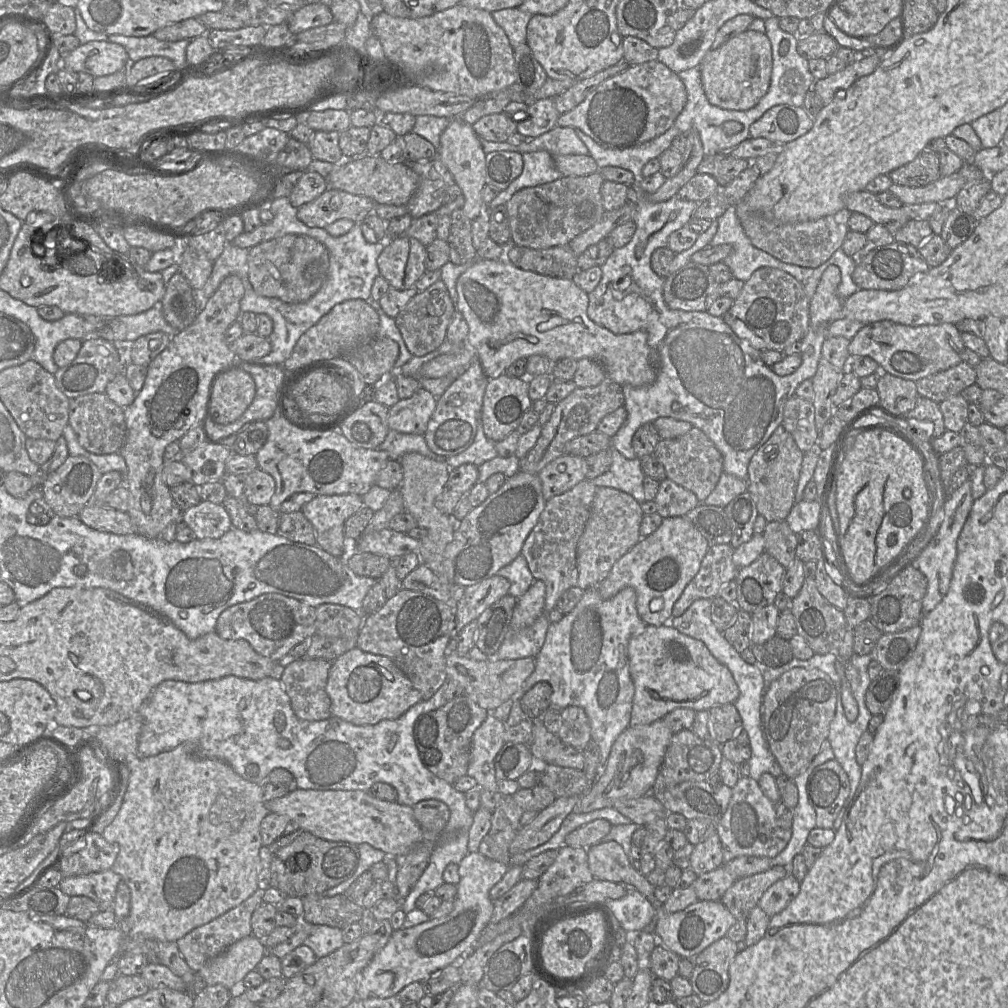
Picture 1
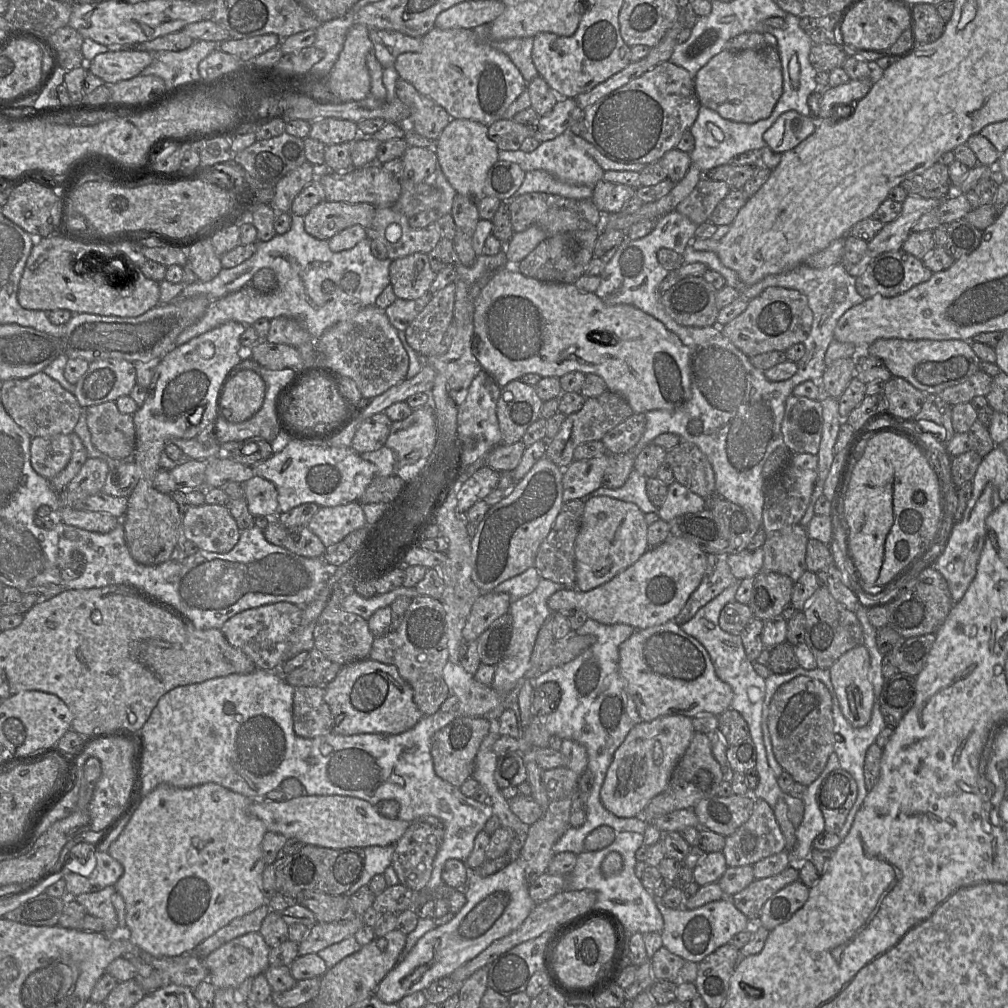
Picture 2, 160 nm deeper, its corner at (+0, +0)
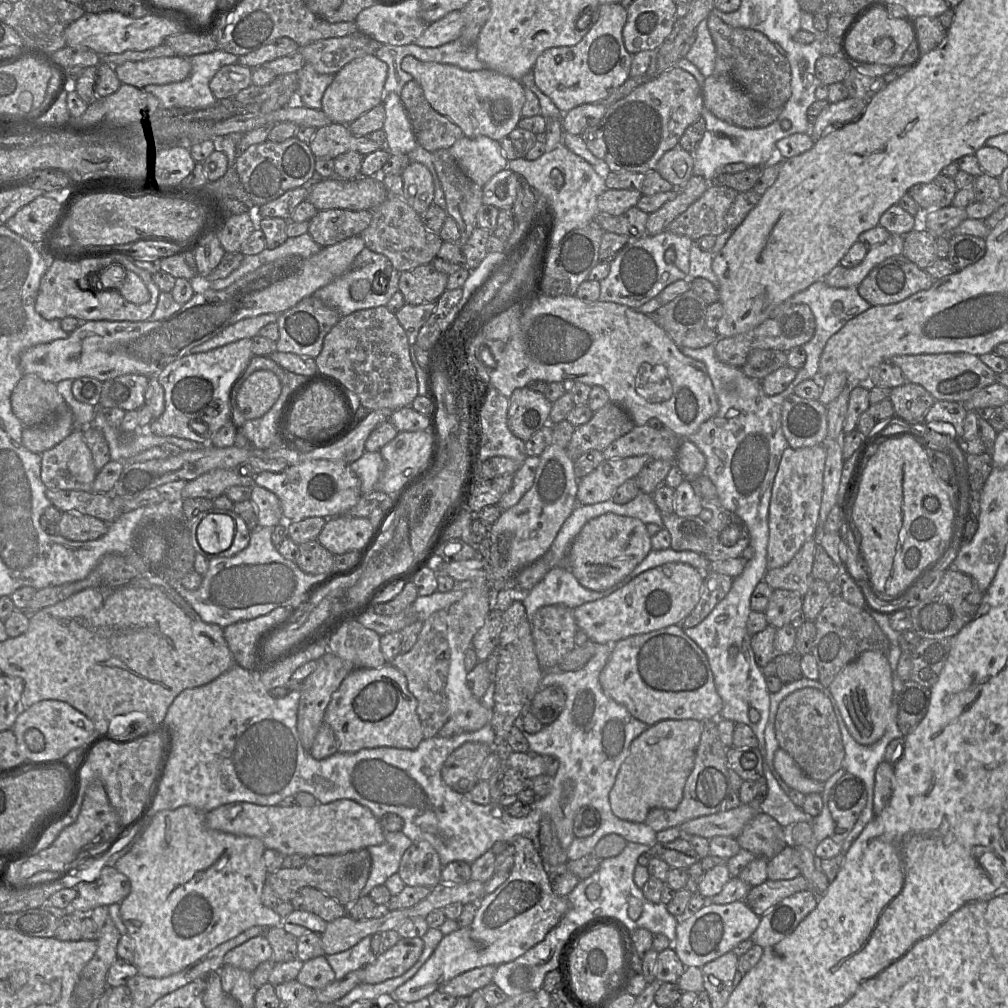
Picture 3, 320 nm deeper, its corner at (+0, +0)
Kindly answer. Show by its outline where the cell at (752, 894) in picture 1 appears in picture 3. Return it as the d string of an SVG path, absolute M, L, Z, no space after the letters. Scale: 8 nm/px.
M803 875L788 880L766 880L753 886L745 902L759 916L763 916L781 900L808 889L808 881Z

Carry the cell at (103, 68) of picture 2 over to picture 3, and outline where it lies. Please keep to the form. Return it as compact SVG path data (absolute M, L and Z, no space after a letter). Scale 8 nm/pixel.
M174 55L142 61L127 61L115 69L121 84L143 89L147 85L180 82L191 73L188 57Z

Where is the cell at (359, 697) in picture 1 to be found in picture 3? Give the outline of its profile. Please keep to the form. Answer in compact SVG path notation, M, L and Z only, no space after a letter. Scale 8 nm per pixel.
M393 665L354 668L332 694L324 723L333 730L340 753L378 747L414 750L424 740L417 706L405 675Z

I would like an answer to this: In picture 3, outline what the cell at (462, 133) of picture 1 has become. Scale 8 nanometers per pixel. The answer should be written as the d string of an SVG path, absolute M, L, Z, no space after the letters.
M462 136L449 151L462 171L481 187L495 174L508 168L508 159L500 143L487 136Z

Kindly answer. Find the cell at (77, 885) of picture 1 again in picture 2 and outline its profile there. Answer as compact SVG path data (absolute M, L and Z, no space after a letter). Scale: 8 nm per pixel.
M111 885L75 897L76 901L86 908L88 914L102 920L103 932L107 935L112 935L119 928L116 910L112 903L114 893L116 893L115 885Z

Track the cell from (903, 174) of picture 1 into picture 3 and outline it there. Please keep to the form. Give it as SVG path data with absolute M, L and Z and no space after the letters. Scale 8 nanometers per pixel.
M941 173L931 182L912 186L907 193L925 213L952 205L957 191L955 180Z

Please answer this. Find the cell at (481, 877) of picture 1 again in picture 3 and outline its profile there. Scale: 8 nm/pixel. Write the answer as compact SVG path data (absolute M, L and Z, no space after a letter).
M519 836L512 845L514 865L506 881L478 901L469 926L444 935L417 973L391 994L399 1003L426 999L451 979L471 969L515 960L541 942L568 911L569 901L553 892L540 850L535 848L533 841Z

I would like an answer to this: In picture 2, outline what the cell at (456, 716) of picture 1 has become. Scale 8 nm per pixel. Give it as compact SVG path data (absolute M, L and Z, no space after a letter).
M457 716L448 725L436 732L431 739L431 755L435 773L444 781L460 787L472 777L477 752L483 739L490 732L486 717Z

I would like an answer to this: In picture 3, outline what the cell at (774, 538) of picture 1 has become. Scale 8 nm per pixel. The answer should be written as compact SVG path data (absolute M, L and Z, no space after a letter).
M814 539L807 540L787 565L767 570L764 581L774 590L791 590L803 597L815 580L812 567L816 545Z

